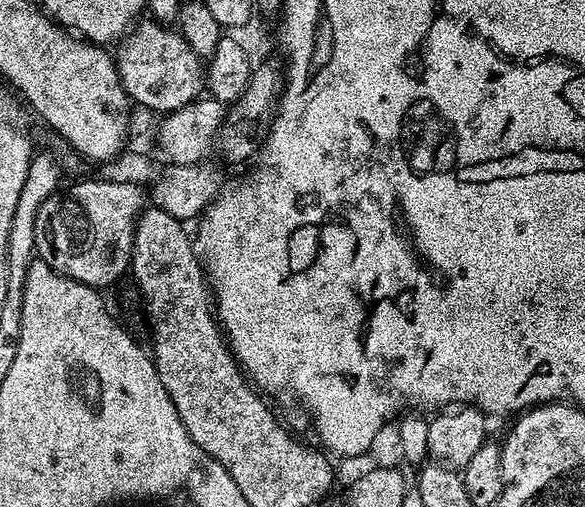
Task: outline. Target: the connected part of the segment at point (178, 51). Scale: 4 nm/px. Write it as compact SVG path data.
M153 19L145 20L122 40L121 47L115 52L115 64L119 84L125 89L128 100L135 105L145 106L157 115L164 115L202 96L205 67L180 33Z

